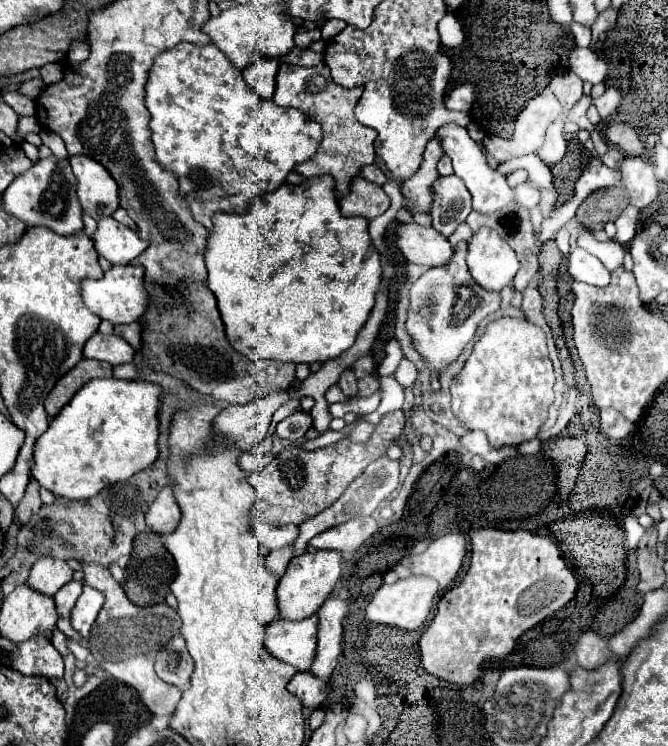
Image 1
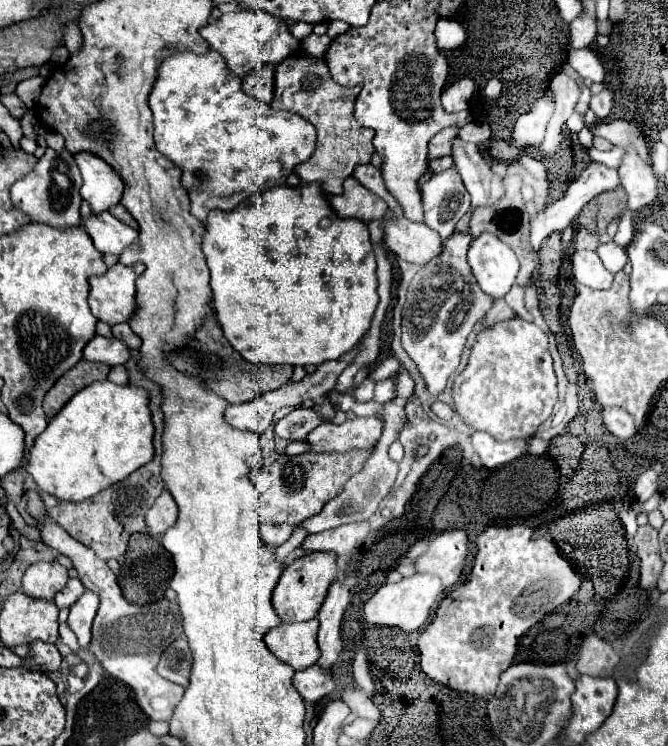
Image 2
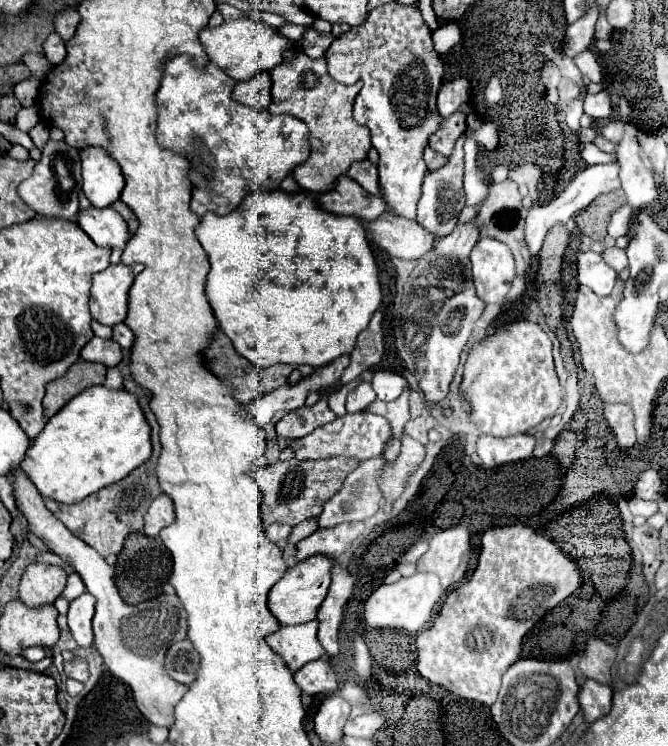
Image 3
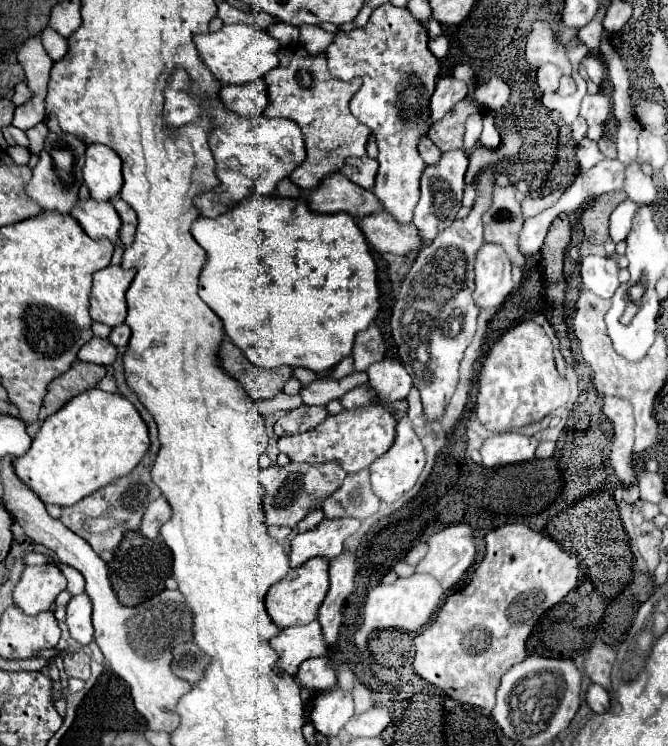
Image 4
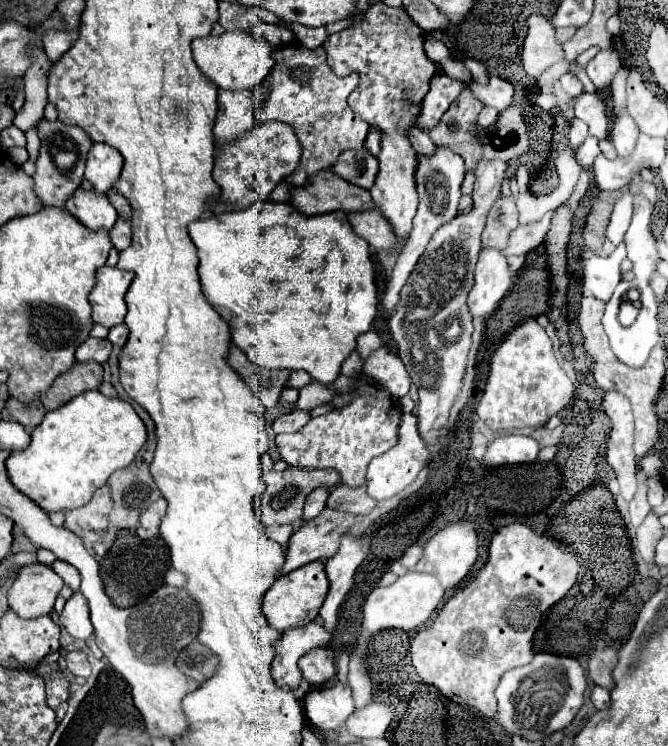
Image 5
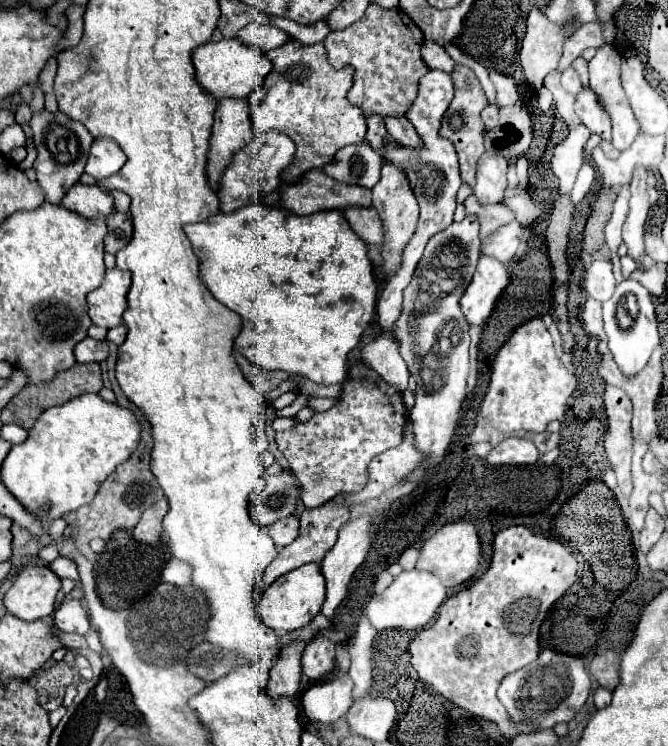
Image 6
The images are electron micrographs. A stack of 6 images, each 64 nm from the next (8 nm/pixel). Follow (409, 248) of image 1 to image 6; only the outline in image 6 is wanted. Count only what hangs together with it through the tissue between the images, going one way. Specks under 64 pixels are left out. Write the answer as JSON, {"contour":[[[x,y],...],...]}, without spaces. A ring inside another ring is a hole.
{"contour":[[[346,208],[342,210],[350,228],[366,242],[366,244],[382,244],[382,222],[374,208]]]}

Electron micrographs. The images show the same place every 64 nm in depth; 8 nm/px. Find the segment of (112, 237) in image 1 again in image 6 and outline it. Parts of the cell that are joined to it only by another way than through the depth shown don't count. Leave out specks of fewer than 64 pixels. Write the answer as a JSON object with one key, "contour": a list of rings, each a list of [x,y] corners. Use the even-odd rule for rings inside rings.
{"contour":[[[82,182],[70,186],[70,190],[64,194],[62,198],[62,206],[82,214],[84,218],[96,218],[98,214],[108,216],[112,212],[112,196],[104,190],[100,190],[100,186],[86,186]]]}

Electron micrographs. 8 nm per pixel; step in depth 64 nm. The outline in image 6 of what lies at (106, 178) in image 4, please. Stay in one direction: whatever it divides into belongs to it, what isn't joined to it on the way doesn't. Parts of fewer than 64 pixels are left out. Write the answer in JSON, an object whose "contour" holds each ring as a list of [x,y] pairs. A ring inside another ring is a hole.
{"contour":[[[98,138],[90,148],[90,158],[86,164],[86,172],[96,180],[108,178],[116,174],[126,162],[126,154],[112,138]]]}

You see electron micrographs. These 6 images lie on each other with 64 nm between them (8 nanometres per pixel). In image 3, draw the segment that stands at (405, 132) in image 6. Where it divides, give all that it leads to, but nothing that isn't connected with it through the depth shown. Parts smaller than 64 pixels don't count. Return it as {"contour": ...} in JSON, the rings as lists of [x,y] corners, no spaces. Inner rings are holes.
{"contour":[[[426,146],[426,150],[424,150],[424,160],[426,160],[426,164],[428,164],[428,170],[436,170],[436,168],[440,168],[440,166],[446,164],[446,156],[438,154],[438,152],[432,150],[430,146]]]}

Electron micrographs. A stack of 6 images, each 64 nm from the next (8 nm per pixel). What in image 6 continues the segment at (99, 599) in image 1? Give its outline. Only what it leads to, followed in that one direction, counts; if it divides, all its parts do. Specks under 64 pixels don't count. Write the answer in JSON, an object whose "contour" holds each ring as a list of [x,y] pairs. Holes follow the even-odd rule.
{"contour":[[[66,600],[62,602],[52,618],[52,628],[56,632],[76,632],[86,634],[90,630],[90,622],[86,610],[80,600]]]}

